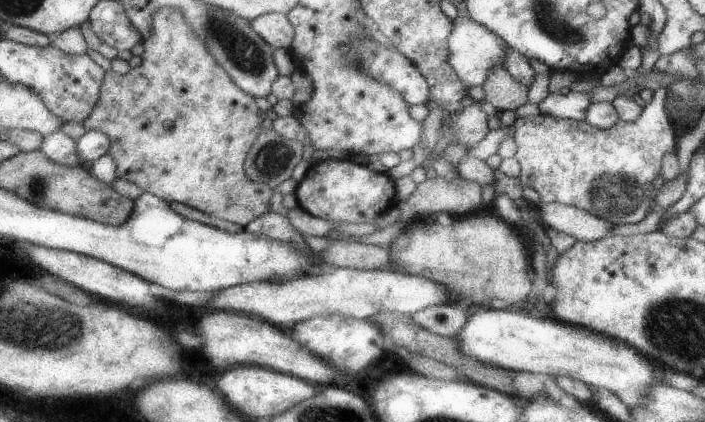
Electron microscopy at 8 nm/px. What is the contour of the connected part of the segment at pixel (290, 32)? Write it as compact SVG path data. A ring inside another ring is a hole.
M267 13L254 18L251 26L274 48L291 49L296 32L288 15Z

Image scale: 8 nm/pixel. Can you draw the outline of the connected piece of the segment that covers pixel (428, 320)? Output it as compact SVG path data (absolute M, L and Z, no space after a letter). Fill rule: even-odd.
M453 303L429 307L412 314L412 319L430 333L442 337L453 337L463 326L469 313L465 308Z

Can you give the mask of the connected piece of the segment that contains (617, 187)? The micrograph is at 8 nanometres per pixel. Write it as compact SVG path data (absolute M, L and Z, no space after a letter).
M664 86L654 88L652 99L643 106L637 120L619 120L608 129L594 127L585 121L558 119L550 115L517 117L512 124L512 134L516 144L514 158L520 166L520 185L535 190L543 203L571 205L604 218L613 226L643 220L651 202L651 181L660 174L661 157L666 152L676 150L676 132L664 105L667 92Z

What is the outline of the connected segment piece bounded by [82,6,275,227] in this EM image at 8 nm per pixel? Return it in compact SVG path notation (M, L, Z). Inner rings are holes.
M166 6L156 12L156 15L153 17L152 35L143 39L145 52L141 56L141 64L131 69L125 75L111 70L106 72L100 101L95 105L94 112L82 124L86 130L98 130L109 136L111 148L108 153L117 163L119 179L125 179L138 184L145 193L153 193L160 196L168 203L183 203L220 219L246 227L252 220L271 211L271 198L273 198L273 192L275 191L267 183L257 183L251 180L245 166L248 152L262 133L261 122L263 122L263 118L261 118L261 113L263 112L257 106L255 97L245 92L240 86L237 86L228 70L225 70L225 67L221 66L220 62L217 62L216 56L212 53L208 44L196 33L193 25L184 16L185 11L174 6Z

